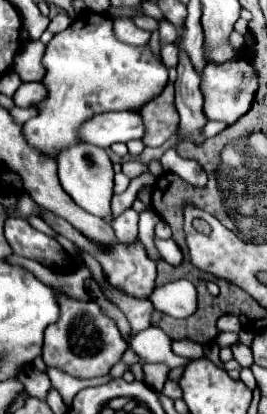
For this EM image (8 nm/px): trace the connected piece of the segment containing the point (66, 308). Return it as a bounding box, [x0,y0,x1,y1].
[42,293,128,379]

